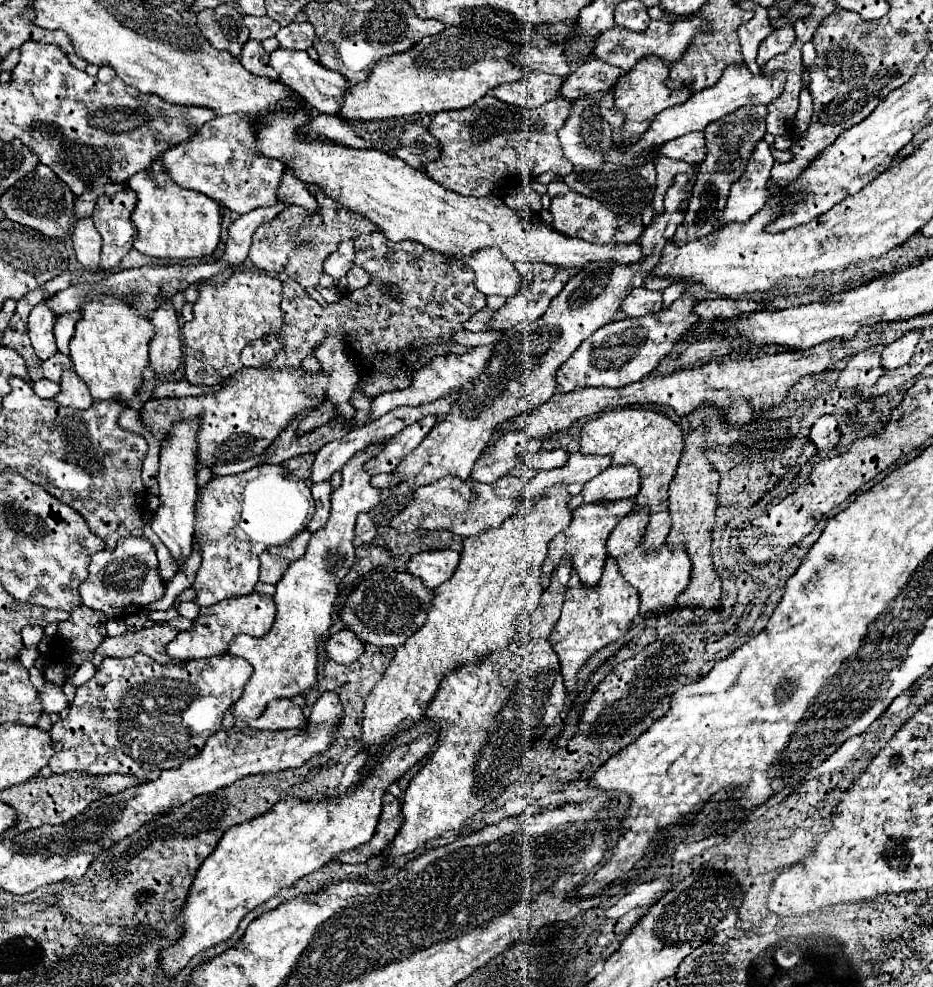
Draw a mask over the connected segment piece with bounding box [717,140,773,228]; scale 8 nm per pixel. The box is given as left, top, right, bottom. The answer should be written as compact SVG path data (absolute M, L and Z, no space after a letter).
M765 140L757 144L753 150L753 156L749 160L749 168L737 184L733 184L727 208L723 210L723 216L717 224L717 228L729 224L729 222L747 222L753 214L757 214L767 204L767 180L769 172L773 168L773 156Z

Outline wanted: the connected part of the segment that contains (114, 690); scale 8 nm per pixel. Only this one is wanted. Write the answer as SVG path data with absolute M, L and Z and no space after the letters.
M229 652L225 654L219 654L219 656L211 656L211 658L201 658L201 660L193 660L193 662L187 662L185 666L179 666L179 664L157 664L155 660L151 660L149 656L145 654L137 654L137 656L131 656L131 658L105 658L101 668L97 670L97 674L83 686L77 688L77 694L75 694L75 700L73 704L69 706L69 714L65 720L59 720L57 724L51 726L49 734L55 742L63 742L63 750L59 750L51 760L49 760L49 766L53 772L85 772L85 774L133 774L133 776L145 776L149 772L161 772L161 770L169 770L169 768L179 768L189 756L195 756L197 752L201 752L201 748L205 746L205 740L209 736L213 736L213 732L221 730L221 720L223 720L223 714L227 712L227 708L237 702L241 698L241 692L245 688L245 684L249 682L249 676L253 674L253 666L241 658L241 656L233 656Z

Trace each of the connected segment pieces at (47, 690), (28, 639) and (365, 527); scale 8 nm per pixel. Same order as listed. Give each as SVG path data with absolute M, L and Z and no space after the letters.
M45 680L43 690L39 692L39 702L43 706L43 712L53 714L53 712L61 712L63 708L67 708L67 696L63 692L61 686L51 684Z
M27 626L22 632L22 639L28 648L37 648L44 634L44 628L41 626Z
M359 514L357 516L357 524L355 524L355 546L363 546L363 544L371 544L373 538L377 534L377 526L371 520L369 514Z

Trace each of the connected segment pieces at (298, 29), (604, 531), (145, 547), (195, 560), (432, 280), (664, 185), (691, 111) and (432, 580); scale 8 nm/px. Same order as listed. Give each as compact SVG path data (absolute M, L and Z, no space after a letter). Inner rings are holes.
M293 22L285 28L281 28L275 34L275 38L279 40L281 48L285 48L285 50L307 50L315 40L315 32L309 22L303 22L303 24Z
M623 498L623 500L609 500L609 502L593 502L593 504L575 508L571 512L571 524L563 532L559 532L549 544L549 554L543 564L543 588L545 588L545 584L549 584L549 576L551 576L553 568L557 568L557 560L561 554L569 554L573 558L573 568L579 572L583 584L587 584L587 586L597 584L597 580L601 578L601 572L603 572L605 558L607 558L607 548L605 548L607 538L611 536L613 528L619 524L619 520L633 510L633 504L635 504L635 498Z
M129 536L109 552L101 550L91 556L89 578L81 584L81 604L107 614L109 618L121 618L125 612L139 612L149 602L163 596L165 580L159 574L155 546L147 538Z
M193 544L191 556L185 560L185 564L181 564L181 570L177 570L177 572L185 572L185 578L187 578L187 580L193 580L197 568L199 568L199 556L201 556L201 554L197 552L197 544Z
M381 230L369 234L369 236L357 236L355 238L355 264L361 266L371 274L371 284L343 294L343 298L335 304L321 306L313 298L307 296L305 288L301 288L299 282L293 278L287 278L283 284L283 326L275 334L267 334L251 344L247 344L241 350L239 360L243 366L253 366L253 368L285 368L285 366L301 366L301 360L305 356L313 354L313 348L325 340L325 334L337 334L343 342L347 342L347 348L353 350L361 360L371 362L379 370L395 372L397 368L407 368L407 356L411 352L417 352L419 348L427 344L439 344L445 342L449 344L449 338L453 332L463 330L463 322L469 320L475 312L485 308L485 296L477 292L475 288L475 276L473 270L459 258L449 260L449 256L443 256L439 252L431 252L423 244L403 240L403 242L391 242L383 236ZM377 280L393 280L397 284L401 296L405 300L389 300L389 296L381 296L381 288L377 288Z
M659 158L655 160L657 166L657 186L655 186L655 198L653 198L653 206L655 206L655 216L661 214L661 204L663 204L663 196L669 188L669 184L673 182L673 176L679 172L693 172L695 168L687 162L681 160L669 160L669 158Z
M731 64L729 68L725 68L721 80L711 86L705 88L701 92L695 92L685 104L675 106L675 108L667 108L665 112L661 112L651 128L645 132L645 138L641 138L639 142L629 146L629 152L633 152L633 156L643 156L647 150L657 148L669 140L675 140L677 136L683 136L687 132L697 132L697 130L705 130L705 126L717 118L723 118L727 114L731 114L733 110L741 108L741 106L751 106L751 104L769 104L773 102L777 96L781 96L785 86L785 72L775 72L773 76L767 74L753 74L745 64Z
M427 550L407 562L407 572L421 578L421 582L433 590L451 578L457 564L459 552L455 550Z

